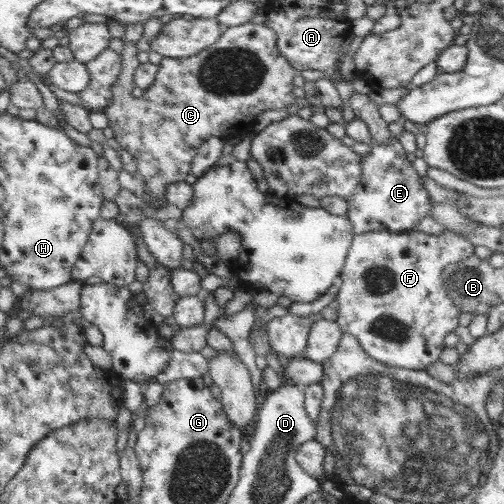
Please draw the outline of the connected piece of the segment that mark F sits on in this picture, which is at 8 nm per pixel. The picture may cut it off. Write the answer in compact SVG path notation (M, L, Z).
M409 231L405 233L395 232L362 232L354 234L352 236L352 242L349 245L344 266L339 271L338 278L341 279L340 287L335 295L335 302L337 302L337 317L335 318L335 324L340 328L342 333L350 334L357 340L359 346L369 355L381 364L386 364L392 367L408 368L411 370L424 370L429 364L433 364L435 360L438 360L440 352L443 347L443 338L445 335L449 335L450 332L457 328L457 317L460 314L460 310L453 306L451 299L445 292L444 284L441 280L441 273L443 268L447 264L457 263L474 252L474 246L468 243L463 237L458 234L453 234L449 231L441 231L437 235L429 235L419 231Z

